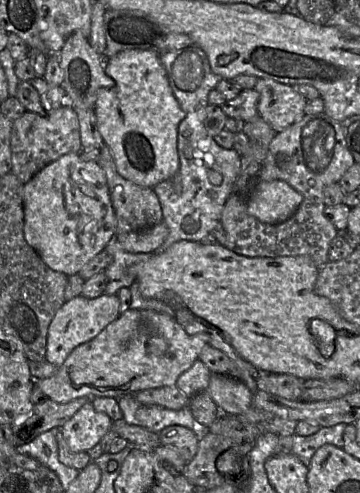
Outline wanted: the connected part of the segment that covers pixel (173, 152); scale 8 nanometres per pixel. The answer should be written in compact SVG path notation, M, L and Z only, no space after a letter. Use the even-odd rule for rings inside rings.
M140 49L121 51L106 59L104 71L115 81L115 86L97 91L93 110L98 130L113 155L119 174L137 185L153 188L172 178L179 170L178 126L186 114L176 100L160 56L155 52Z

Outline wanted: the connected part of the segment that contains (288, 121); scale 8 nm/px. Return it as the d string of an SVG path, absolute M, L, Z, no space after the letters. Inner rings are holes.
M258 78L255 89L259 93L258 113L276 133L299 122L306 115L304 108L307 99L291 85Z

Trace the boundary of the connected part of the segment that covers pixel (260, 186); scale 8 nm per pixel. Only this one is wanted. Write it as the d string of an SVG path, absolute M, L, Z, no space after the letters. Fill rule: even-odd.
M282 180L254 182L246 198L250 215L266 224L279 224L291 217L303 196Z

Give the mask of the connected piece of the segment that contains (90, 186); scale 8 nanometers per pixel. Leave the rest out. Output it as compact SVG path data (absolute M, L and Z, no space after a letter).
M68 153L39 171L29 182L24 185L24 238L40 256L42 261L52 270L61 272L67 276L77 274L92 258L103 251L106 245L116 235L117 218L112 207L110 192L106 176L98 161L83 161L79 154Z

